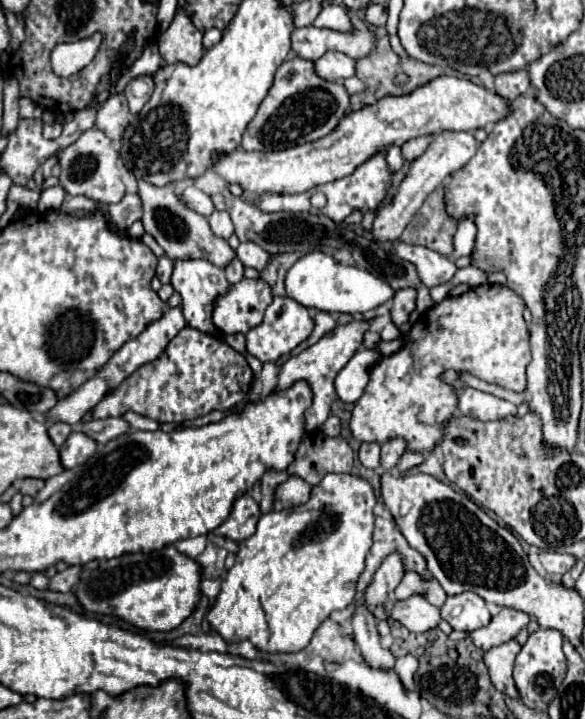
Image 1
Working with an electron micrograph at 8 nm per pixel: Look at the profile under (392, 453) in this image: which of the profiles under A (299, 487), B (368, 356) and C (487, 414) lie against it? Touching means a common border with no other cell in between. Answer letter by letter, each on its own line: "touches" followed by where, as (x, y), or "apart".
A: apart
B: apart
C: apart

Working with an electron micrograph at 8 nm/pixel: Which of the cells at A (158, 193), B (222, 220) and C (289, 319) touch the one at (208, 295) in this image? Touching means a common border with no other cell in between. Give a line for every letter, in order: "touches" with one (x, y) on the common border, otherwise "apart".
A: touches (202, 258)
B: apart
C: apart

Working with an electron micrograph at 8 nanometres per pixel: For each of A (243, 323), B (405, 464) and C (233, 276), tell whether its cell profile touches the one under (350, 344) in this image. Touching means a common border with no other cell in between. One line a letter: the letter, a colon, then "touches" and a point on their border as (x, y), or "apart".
A: apart
B: apart
C: apart

